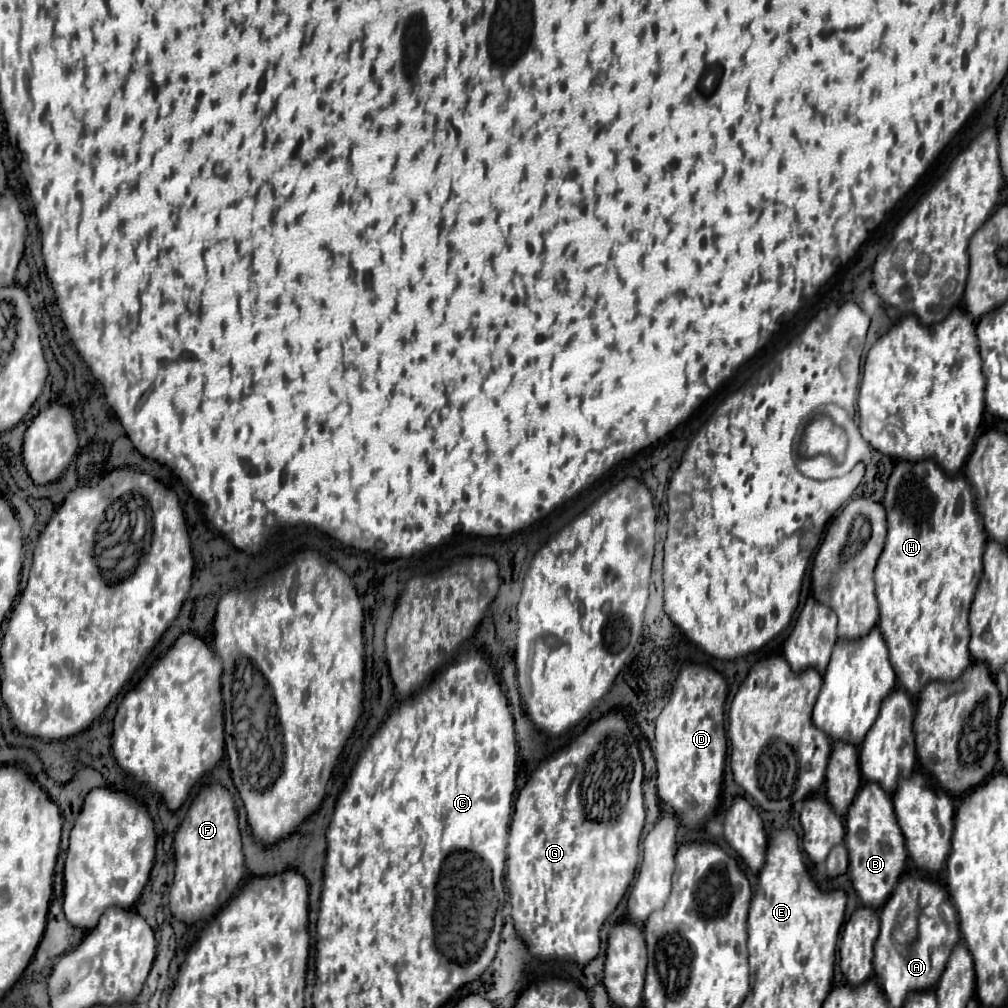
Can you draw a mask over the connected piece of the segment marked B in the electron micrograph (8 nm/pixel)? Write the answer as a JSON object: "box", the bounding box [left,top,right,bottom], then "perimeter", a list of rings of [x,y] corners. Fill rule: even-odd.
{"box":[844,782,906,908],"perimeter":[[[866,782],[860,788],[856,802],[852,802],[846,814],[844,840],[850,852],[850,878],[860,902],[864,906],[880,908],[888,900],[906,866],[904,836],[900,834],[900,826],[896,826],[896,814],[892,814],[892,796],[886,790],[872,786],[872,782]]]}

